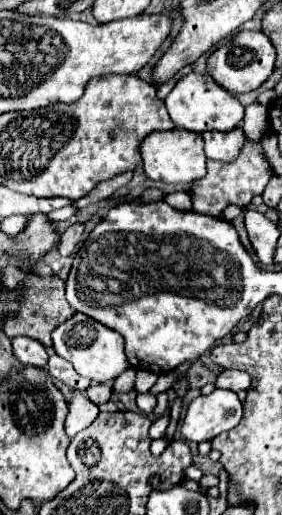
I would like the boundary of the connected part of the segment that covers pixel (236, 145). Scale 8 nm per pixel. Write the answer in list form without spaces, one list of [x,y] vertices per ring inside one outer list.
[[[235,127],[231,131],[205,131],[203,141],[205,141],[205,155],[209,159],[233,161],[233,157],[241,151],[245,135],[241,127]]]

